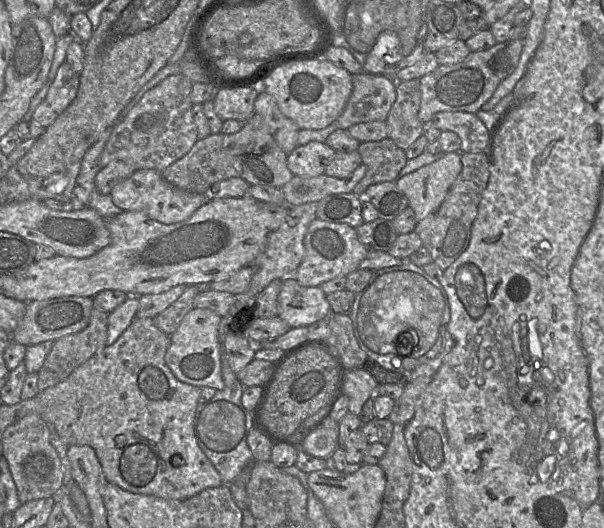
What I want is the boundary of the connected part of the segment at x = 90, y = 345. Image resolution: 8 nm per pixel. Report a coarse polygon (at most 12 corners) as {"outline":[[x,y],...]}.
{"outline":[[108,314],[85,329],[54,341],[38,392],[65,380],[106,346]]}

